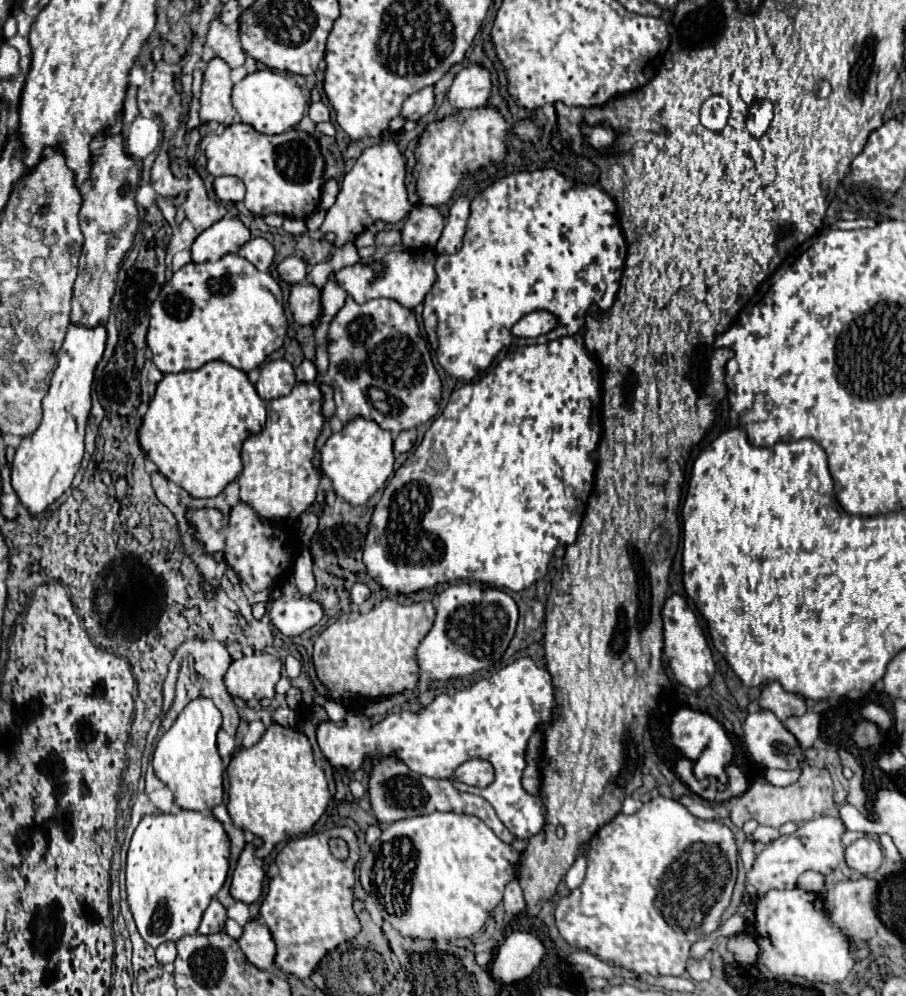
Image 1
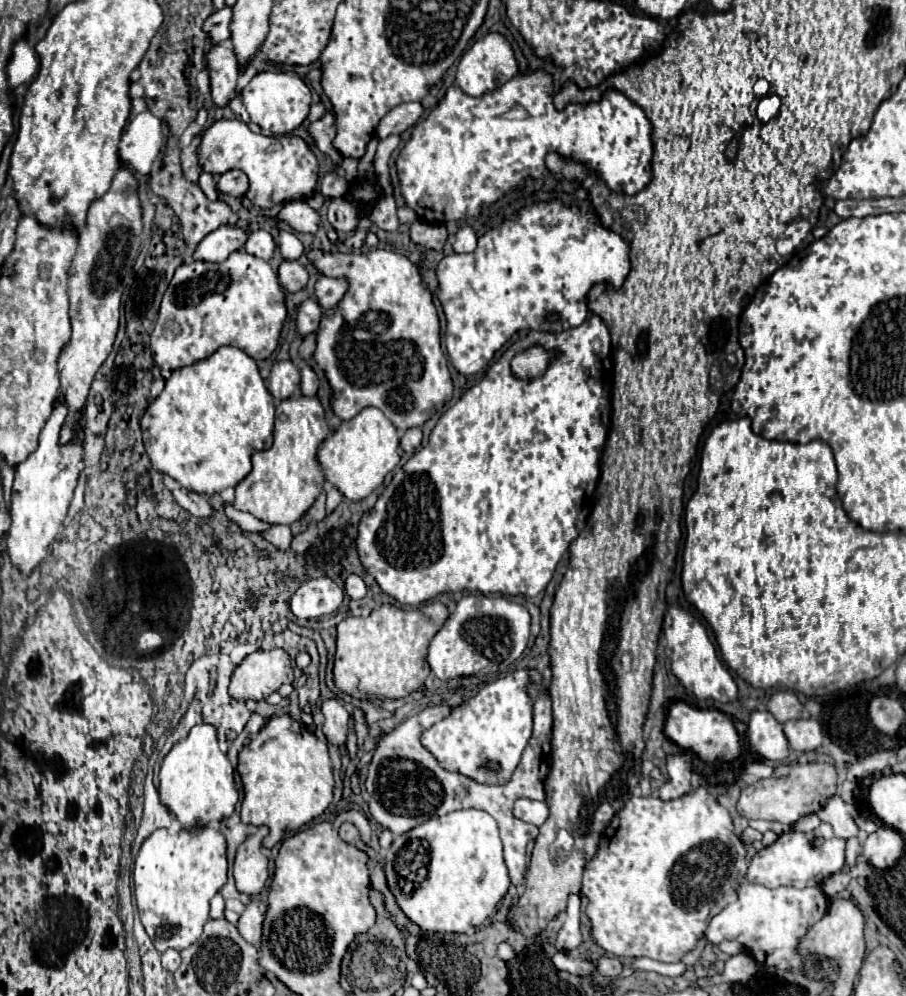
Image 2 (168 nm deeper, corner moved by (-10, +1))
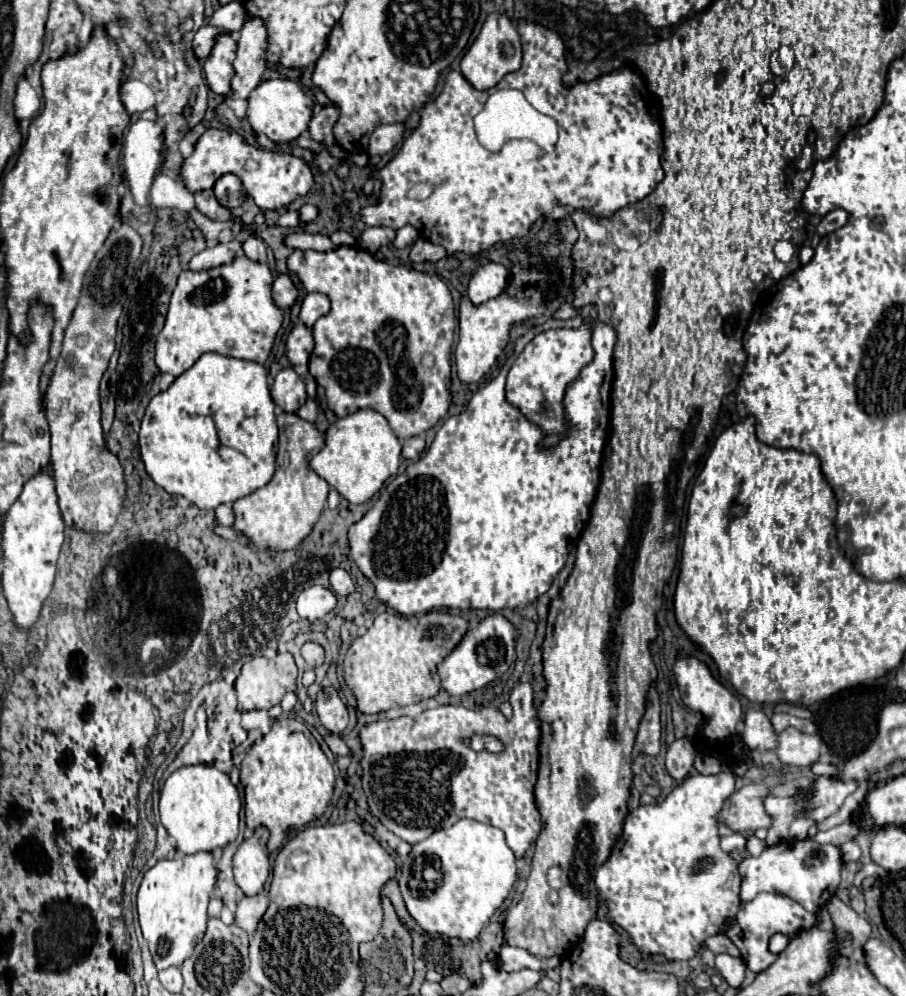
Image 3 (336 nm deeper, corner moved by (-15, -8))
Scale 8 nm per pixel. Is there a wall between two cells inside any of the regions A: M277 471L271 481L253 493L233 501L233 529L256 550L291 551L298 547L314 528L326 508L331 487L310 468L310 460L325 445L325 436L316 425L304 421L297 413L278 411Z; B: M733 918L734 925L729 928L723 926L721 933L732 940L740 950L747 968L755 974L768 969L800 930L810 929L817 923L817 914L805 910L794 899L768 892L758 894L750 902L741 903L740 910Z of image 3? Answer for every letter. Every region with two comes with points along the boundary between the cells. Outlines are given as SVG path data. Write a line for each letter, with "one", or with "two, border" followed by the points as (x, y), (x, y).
A: one
B: two, border (792, 936), (776, 932), (770, 938), (768, 948), (777, 954)

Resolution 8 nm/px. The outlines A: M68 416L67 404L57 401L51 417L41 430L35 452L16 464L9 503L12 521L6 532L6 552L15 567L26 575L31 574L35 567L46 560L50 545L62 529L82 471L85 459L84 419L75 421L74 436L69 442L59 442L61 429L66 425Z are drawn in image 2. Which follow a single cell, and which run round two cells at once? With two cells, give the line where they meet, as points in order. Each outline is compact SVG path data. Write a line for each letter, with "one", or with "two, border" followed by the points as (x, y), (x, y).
A: one

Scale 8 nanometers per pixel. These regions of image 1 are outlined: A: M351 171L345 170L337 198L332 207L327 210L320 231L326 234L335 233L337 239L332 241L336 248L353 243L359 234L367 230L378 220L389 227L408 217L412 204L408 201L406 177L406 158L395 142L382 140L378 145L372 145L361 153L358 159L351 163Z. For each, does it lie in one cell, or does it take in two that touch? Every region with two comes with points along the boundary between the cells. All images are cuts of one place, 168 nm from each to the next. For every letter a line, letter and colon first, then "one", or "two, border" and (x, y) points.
A: one

